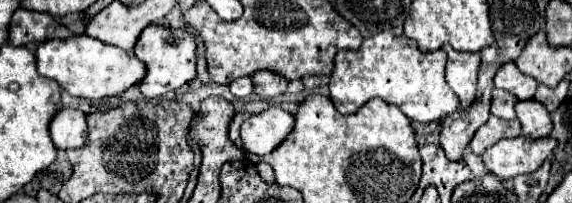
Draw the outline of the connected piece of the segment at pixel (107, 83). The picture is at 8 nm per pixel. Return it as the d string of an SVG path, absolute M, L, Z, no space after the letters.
M74 35L70 39L50 39L36 51L38 73L46 79L54 79L64 91L82 99L116 97L128 91L146 77L146 65L132 53L110 47L88 35Z

